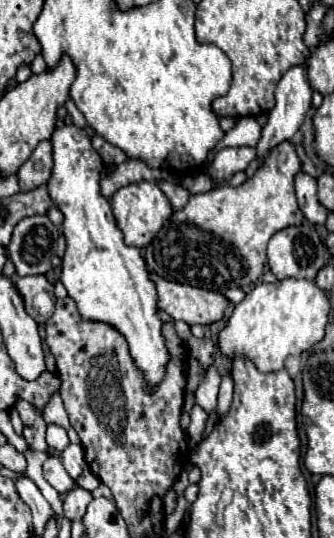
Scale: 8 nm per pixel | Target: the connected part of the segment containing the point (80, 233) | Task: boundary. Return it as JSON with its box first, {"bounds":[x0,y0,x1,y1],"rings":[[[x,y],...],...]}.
{"bounds":[49,124,169,386],"rings":[[[73,124],[57,128],[51,142],[55,168],[49,178],[49,194],[65,214],[63,234],[67,240],[61,264],[61,282],[85,320],[107,322],[127,338],[131,356],[139,370],[147,376],[151,386],[157,386],[165,376],[165,364],[169,360],[161,334],[163,322],[157,316],[157,292],[145,268],[145,260],[137,248],[129,248],[123,242],[111,204],[99,192],[103,160],[93,150],[87,132]]]}

